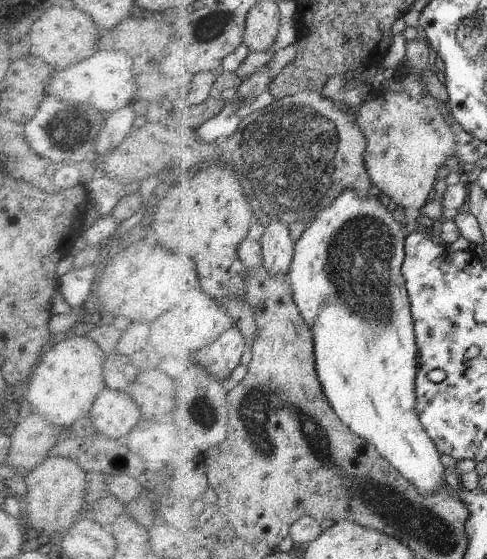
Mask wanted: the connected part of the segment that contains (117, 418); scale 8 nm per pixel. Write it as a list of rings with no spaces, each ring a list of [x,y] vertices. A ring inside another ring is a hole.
[[[104,388],[93,402],[89,416],[96,435],[117,440],[130,433],[138,424],[140,410],[129,394]]]

